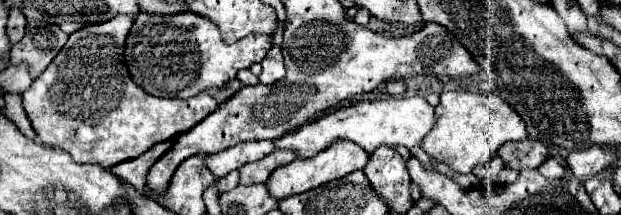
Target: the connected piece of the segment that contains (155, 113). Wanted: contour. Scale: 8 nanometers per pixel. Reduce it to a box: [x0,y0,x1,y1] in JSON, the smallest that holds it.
[22,16,218,168]

